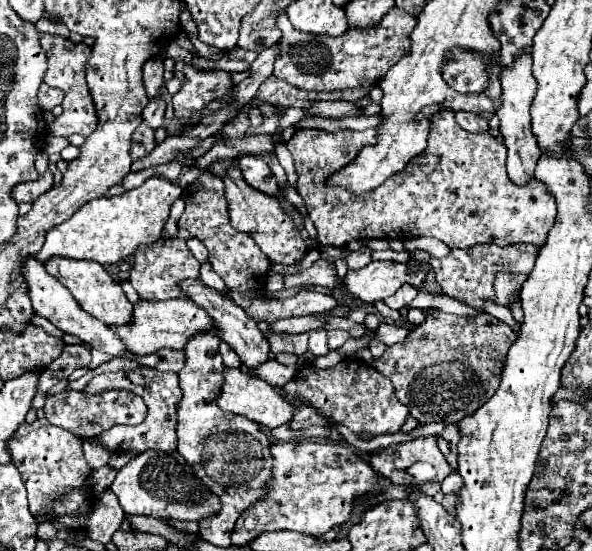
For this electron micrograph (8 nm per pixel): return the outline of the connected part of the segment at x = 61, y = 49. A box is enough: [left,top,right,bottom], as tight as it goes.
[40,35,96,137]

